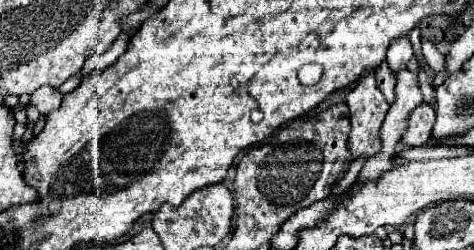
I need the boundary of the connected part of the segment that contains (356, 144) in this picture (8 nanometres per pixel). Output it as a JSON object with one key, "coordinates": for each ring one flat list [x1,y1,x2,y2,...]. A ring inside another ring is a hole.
{"coordinates":[[374,73,360,79,358,87,348,93,348,107,350,107,350,119,352,119,352,131,350,131,350,153,352,161,358,157,374,157,378,155,378,149,382,149,380,141,380,127,388,113,388,103,382,95,382,91,376,87]]}

